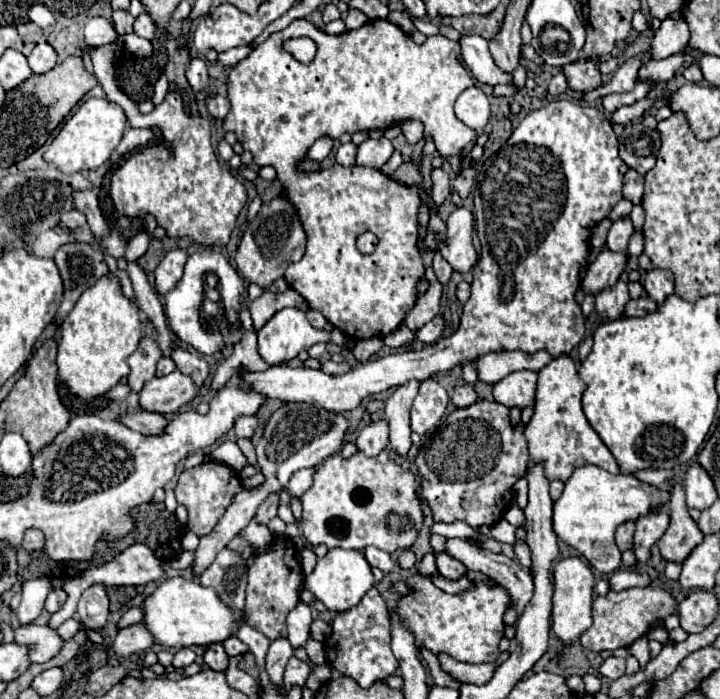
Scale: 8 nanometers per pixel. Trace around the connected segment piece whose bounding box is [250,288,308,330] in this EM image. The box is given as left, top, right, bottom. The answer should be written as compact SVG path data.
M288 288L286 292L264 290L262 296L258 296L250 304L250 314L252 314L252 320L254 320L254 328L260 330L278 310L282 310L286 306L308 310L308 304L304 302L304 298L296 290L292 290L292 288Z

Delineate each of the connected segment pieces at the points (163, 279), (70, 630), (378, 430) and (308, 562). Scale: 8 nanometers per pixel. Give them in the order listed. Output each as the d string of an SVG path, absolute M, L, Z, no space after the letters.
M176 248L176 250L170 250L164 260L158 264L156 268L156 290L160 294L166 294L168 290L172 290L176 286L176 282L182 278L182 270L184 270L184 264L188 260L188 252L182 250L182 248Z
M74 618L66 620L64 624L60 624L60 626L56 628L58 636L60 636L60 638L64 638L64 640L70 640L78 630L80 630L80 622L78 622L78 620L74 620Z
M376 418L372 422L368 422L358 438L356 438L356 446L360 452L368 454L368 456L376 456L380 450L384 450L388 446L388 422L384 418Z
M304 548L304 550L300 550L298 552L298 556L300 556L300 564L302 564L302 572L308 576L312 570L314 570L314 566L316 566L316 562L318 562L318 558L316 558L316 554L312 552L312 550L308 550L308 548Z

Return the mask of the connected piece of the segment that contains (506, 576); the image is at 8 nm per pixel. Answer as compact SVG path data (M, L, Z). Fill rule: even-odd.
M450 538L446 542L446 552L460 560L468 570L478 570L492 578L496 584L502 584L512 594L512 606L518 614L524 612L524 606L532 600L534 582L530 572L520 568L514 560L504 554L494 554L490 550L468 544L460 538Z

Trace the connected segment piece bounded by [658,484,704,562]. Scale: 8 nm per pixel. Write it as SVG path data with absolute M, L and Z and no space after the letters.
M674 484L670 492L668 508L670 508L670 526L664 532L664 536L658 540L658 550L662 558L666 558L668 562L670 560L684 562L684 558L688 558L688 554L692 552L696 542L704 538L704 534L688 514L682 484Z

